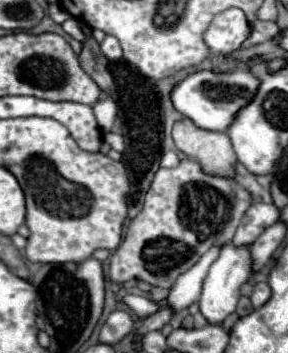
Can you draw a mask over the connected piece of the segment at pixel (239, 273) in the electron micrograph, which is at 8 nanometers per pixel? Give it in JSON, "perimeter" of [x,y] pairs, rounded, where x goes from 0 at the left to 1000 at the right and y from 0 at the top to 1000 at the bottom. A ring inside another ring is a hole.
{"perimeter":[[[781,691],[767,703],[760,731],[733,748],[726,776],[719,776],[712,799],[705,799],[705,833],[698,833],[698,850],[691,850],[691,873],[698,873],[698,890],[712,895],[719,918],[760,924],[795,890],[816,884],[823,850],[830,850],[830,816],[865,788],[872,788],[872,720],[865,720],[865,703],[858,697],[823,703],[809,691]]]}

